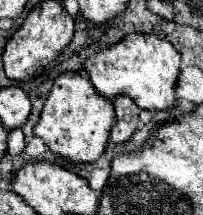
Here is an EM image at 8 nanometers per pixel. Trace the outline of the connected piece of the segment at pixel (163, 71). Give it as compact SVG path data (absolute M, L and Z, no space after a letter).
M127 34L117 44L111 44L85 60L85 72L93 82L95 90L105 98L115 98L115 94L125 94L139 108L147 110L165 110L175 104L175 80L179 76L181 56L163 38L151 34Z

